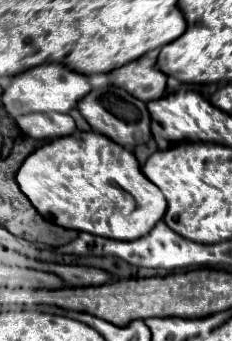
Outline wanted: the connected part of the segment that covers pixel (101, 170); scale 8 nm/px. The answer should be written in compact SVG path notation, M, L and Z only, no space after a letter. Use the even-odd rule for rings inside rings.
M74 131L66 137L58 137L52 143L38 147L18 169L16 181L22 193L32 201L32 205L44 217L52 217L56 225L66 229L76 227L76 231L86 231L108 239L140 239L142 235L146 235L146 231L150 231L150 227L154 227L154 223L164 217L166 211L166 199L162 191L142 175L134 153L94 131Z

